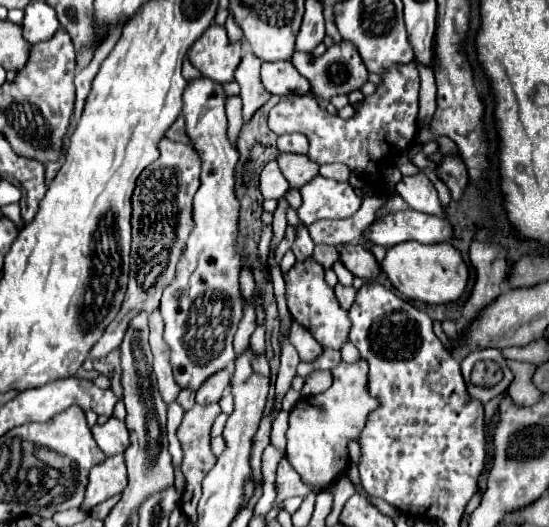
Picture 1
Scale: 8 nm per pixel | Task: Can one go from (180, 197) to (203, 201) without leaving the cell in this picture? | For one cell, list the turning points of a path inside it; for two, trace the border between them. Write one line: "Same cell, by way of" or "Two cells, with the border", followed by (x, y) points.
Two cells, with the border (176, 277), (177, 265), (195, 226), (193, 219), (193, 197), (201, 184), (201, 160), (196, 149), (189, 143)

